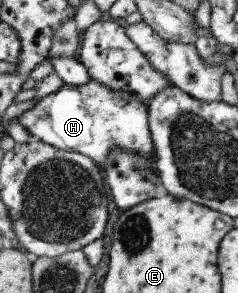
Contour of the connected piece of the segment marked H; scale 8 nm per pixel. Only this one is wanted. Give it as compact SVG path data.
M92 78L82 85L65 83L59 92L36 102L17 120L34 139L64 151L86 154L95 163L103 165L104 170L113 151L129 151L156 162L149 106L133 93L110 89L97 79Z

